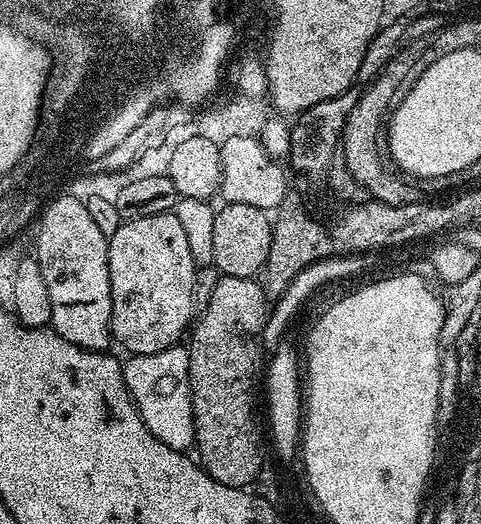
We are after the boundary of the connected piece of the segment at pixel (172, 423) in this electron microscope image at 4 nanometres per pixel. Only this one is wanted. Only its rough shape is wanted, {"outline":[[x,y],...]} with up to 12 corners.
{"outline":[[190,354],[125,358],[140,419],[173,449],[194,445]]}

